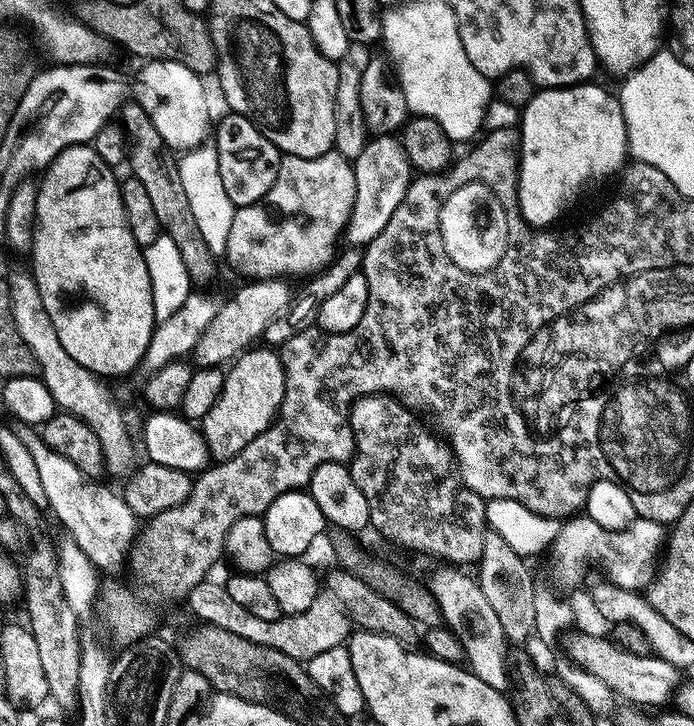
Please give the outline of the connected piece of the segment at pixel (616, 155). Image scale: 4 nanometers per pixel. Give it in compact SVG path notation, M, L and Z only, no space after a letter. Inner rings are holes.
M581 82L562 88L546 88L522 109L524 116L518 123L519 173L516 178L516 202L519 215L525 225L536 230L547 229L580 196L580 191L591 180L604 180L625 167L629 159L628 131L622 114L622 106L596 82Z

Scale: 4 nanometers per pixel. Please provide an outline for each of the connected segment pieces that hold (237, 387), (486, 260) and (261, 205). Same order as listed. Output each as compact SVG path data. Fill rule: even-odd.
M253 346L246 352L240 353L231 361L230 367L224 372L224 385L218 394L218 402L210 406L210 410L202 421L202 431L206 446L213 461L228 460L242 450L242 446L250 446L258 434L262 434L275 421L280 403L284 397L284 364L280 360L279 351Z
M481 180L464 183L450 194L445 204L440 207L439 230L444 252L460 269L475 273L488 271L501 260L501 255L510 243L508 217L508 210L500 203L498 195L492 191L489 184ZM476 190L484 192L476 196ZM480 214L487 218L483 224L478 222Z
M333 150L318 158L284 156L278 166L278 178L274 178L268 193L257 204L231 213L227 221L230 238L226 238L226 260L244 278L252 280L319 272L332 259L336 238L345 231L355 193L352 164L339 152Z

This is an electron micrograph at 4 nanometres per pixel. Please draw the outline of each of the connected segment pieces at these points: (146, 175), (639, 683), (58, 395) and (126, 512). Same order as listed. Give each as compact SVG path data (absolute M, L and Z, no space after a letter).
M137 102L125 105L122 110L123 114L120 128L127 146L126 164L127 167L130 166L131 172L129 173L133 179L142 182L150 202L153 203L154 214L158 217L163 233L173 238L174 244L178 246L178 252L186 265L188 276L194 282L200 282L211 274L216 260L202 239L200 221L191 213L190 202L187 201L186 190L182 185L179 163L169 152L147 112Z
M576 636L568 644L568 650L571 661L575 665L580 665L592 675L596 675L598 679L609 685L615 695L621 701L633 700L633 705L642 706L638 704L664 704L673 699L674 693L678 687L677 669L673 668L670 662L660 660L659 657L649 654L646 656L635 656L629 652L622 651L611 639L605 638L603 640L600 636Z
M27 271L16 272L6 280L10 290L10 310L14 318L14 326L18 326L18 334L22 334L22 342L30 346L34 358L40 367L38 376L49 388L57 409L77 416L94 432L104 455L104 468L112 476L127 477L137 463L136 452L132 449L132 436L128 433L128 424L120 413L114 397L108 393L103 379L78 366L62 342L58 342L58 330L54 330L54 322L50 322L50 314L46 314L46 306L42 302L42 294L38 294L36 279Z
M21 427L19 433L20 441L24 443L26 450L30 450L30 455L34 457L34 463L42 482L42 490L46 490L47 511L50 510L56 515L57 522L68 531L65 533L76 543L78 550L82 550L82 554L86 554L86 558L90 558L90 562L95 568L101 573L118 571L127 562L128 551L131 548L133 551L138 540L138 518L132 513L130 506L126 506L123 495L117 489L115 492L114 489L99 484L96 478L83 472L78 466L74 466L74 462L70 462L70 458L62 458L62 454L50 450L38 435L35 427Z

